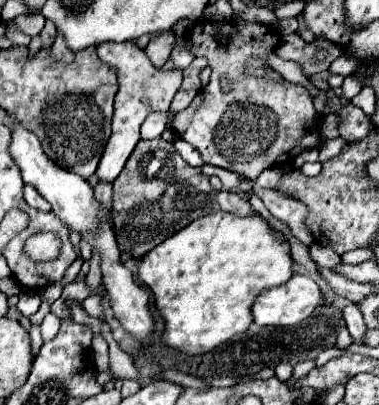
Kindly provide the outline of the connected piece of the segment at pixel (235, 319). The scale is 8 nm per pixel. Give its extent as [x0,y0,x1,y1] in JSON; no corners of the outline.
[138,211,292,355]

